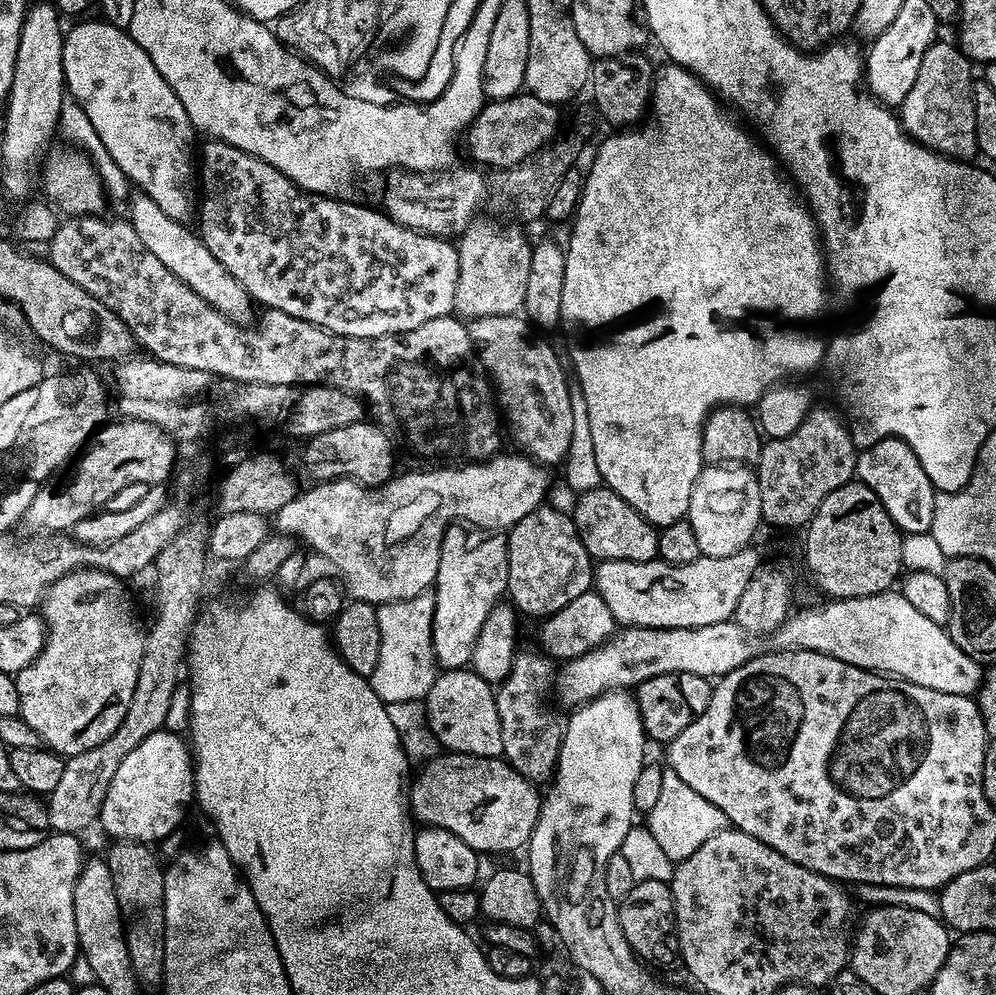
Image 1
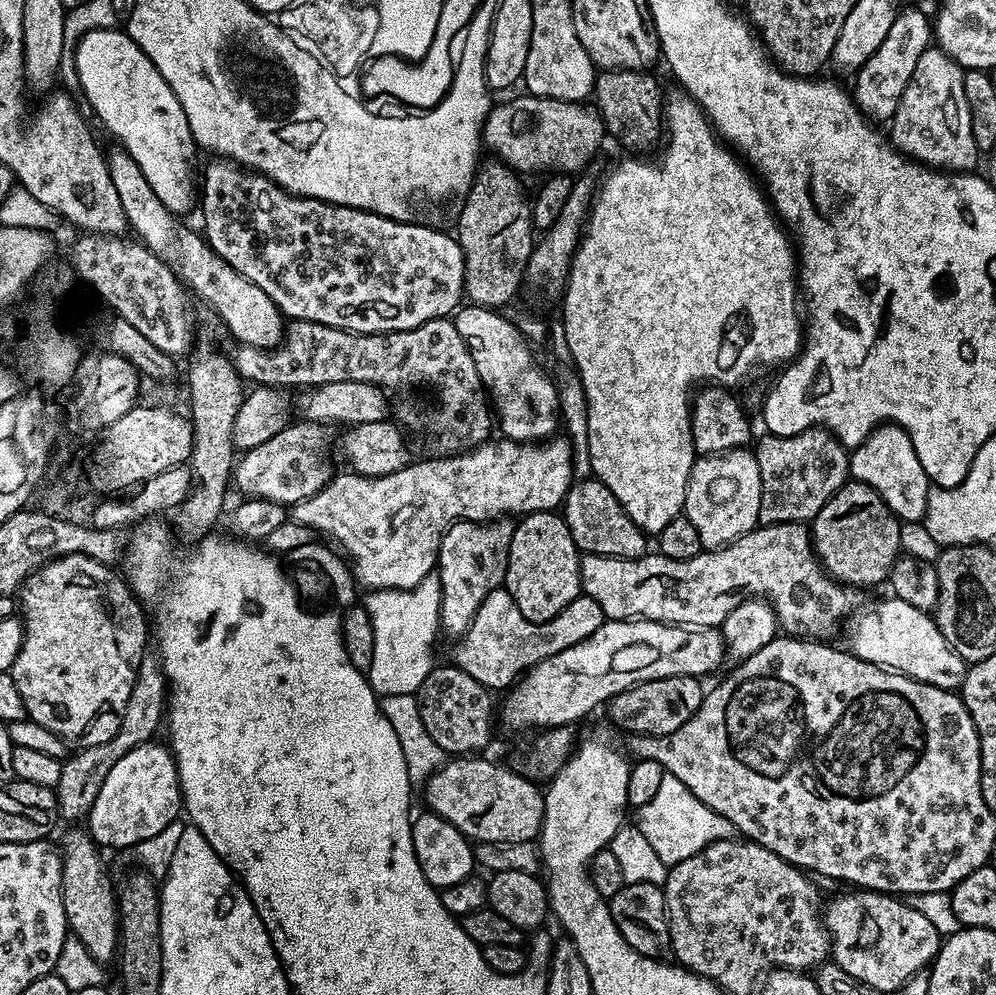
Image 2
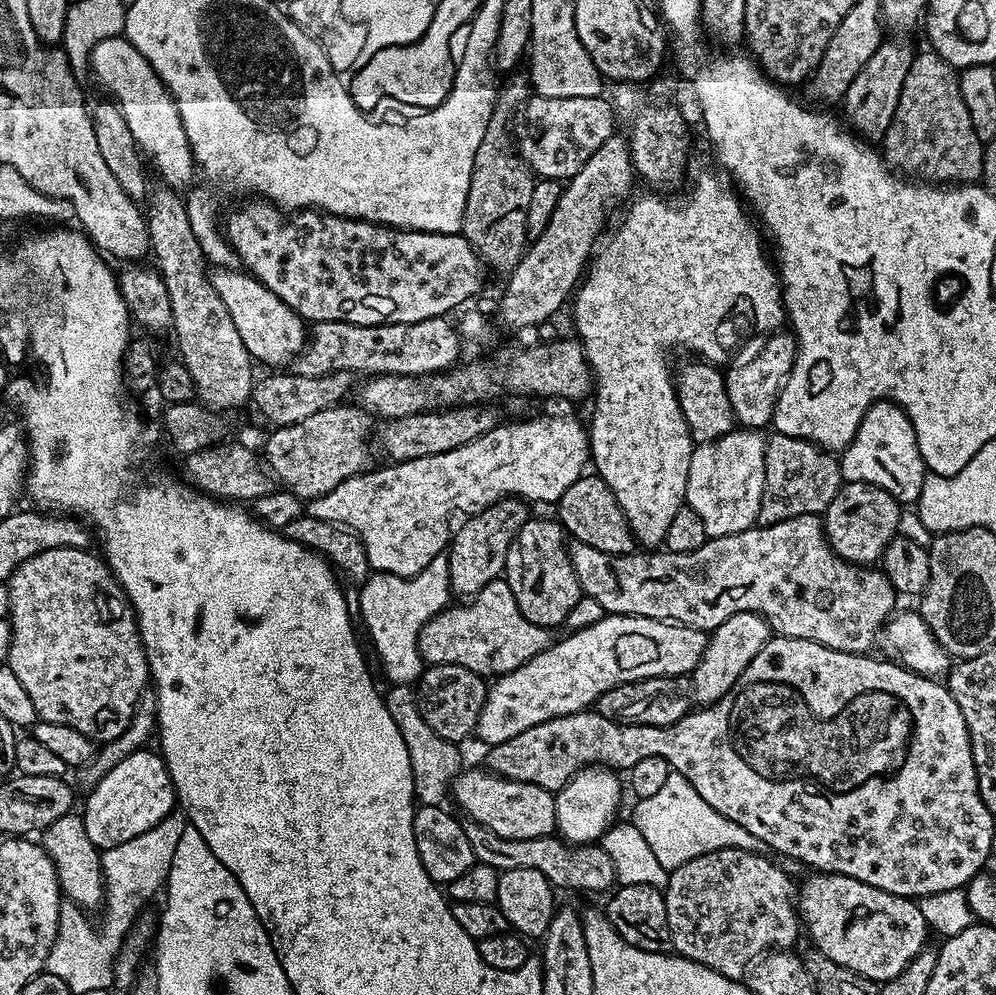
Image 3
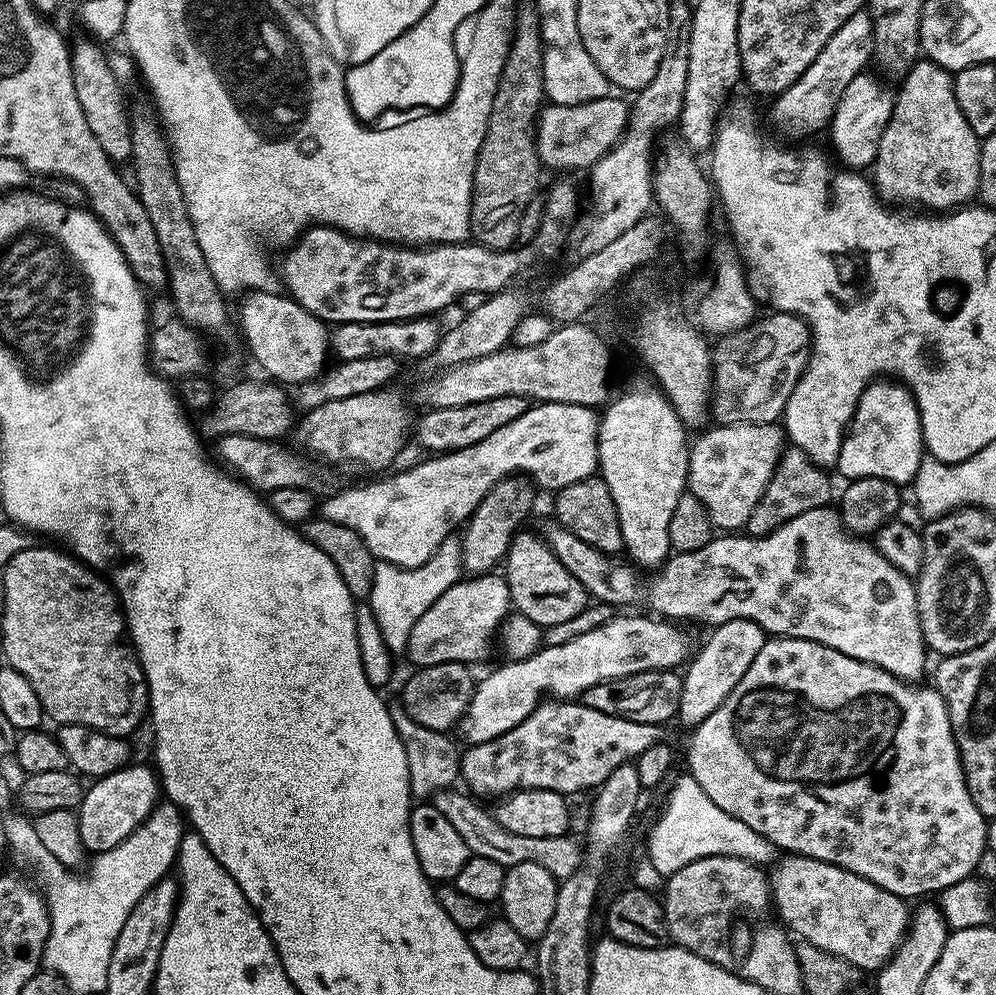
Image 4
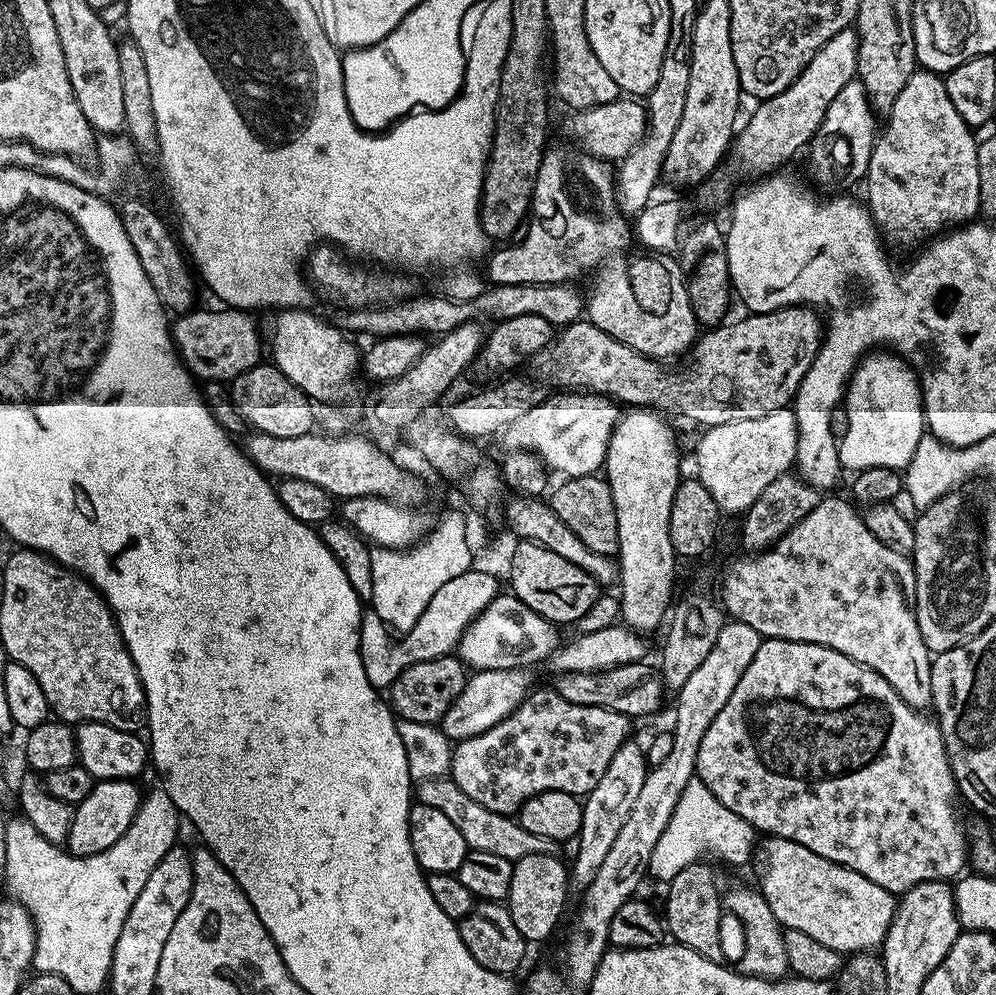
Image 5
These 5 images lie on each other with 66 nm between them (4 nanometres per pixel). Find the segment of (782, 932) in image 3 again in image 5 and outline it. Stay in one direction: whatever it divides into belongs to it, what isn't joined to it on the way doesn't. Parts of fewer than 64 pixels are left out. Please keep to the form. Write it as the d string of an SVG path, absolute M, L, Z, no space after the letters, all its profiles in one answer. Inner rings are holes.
M697 862L686 866L686 870L682 870L674 877L673 880L667 881L668 901L662 907L662 916L666 921L666 932L675 943L694 950L698 955L705 956L708 960L717 962L723 961L724 948L720 945L720 912L722 913L722 887L716 881L716 872L710 865L705 862Z

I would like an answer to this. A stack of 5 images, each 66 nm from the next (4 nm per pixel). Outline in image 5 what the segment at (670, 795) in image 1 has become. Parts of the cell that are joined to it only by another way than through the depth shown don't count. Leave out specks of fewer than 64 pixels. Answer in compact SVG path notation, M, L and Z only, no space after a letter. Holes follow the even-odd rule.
M700 779L686 782L686 790L682 790L682 798L678 798L678 806L674 806L674 814L662 830L662 838L658 838L658 846L650 854L647 875L661 882L673 880L686 866L697 863L701 859L700 852L713 852L722 856L732 864L744 864L753 859L754 849L758 843L756 829L750 827L734 810L726 810L722 802L714 796Z

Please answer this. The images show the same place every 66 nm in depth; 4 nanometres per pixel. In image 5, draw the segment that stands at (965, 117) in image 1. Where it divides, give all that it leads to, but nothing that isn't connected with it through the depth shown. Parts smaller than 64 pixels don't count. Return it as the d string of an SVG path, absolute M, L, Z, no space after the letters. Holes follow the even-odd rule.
M917 70L910 78L910 82L906 82L906 86L902 86L902 94L898 94L898 98L894 98L894 106L886 113L888 125L883 125L882 131L876 137L876 148L870 154L870 166L866 177L866 185L868 184L868 200L866 199L866 207L872 216L872 221L877 229L882 233L883 239L889 245L892 244L916 244L919 240L923 242L931 241L933 238L949 231L955 230L969 222L977 219L980 212L980 187L978 186L978 150L976 149L977 137L972 137L973 129L968 126L958 114L958 110L954 108L954 103L950 102L950 97L946 92L944 85L945 77L935 72L927 70Z

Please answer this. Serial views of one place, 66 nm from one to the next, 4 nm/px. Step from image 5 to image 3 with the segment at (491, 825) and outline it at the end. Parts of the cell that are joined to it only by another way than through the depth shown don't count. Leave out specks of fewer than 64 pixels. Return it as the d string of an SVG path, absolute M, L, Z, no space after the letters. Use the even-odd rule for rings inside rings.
M468 822L464 824L466 830L466 838L470 838L472 843L472 855L479 863L486 866L494 866L497 870L504 871L506 869L534 869L542 873L548 881L551 882L555 889L560 888L580 888L588 892L604 892L611 891L617 883L614 874L614 864L610 859L610 854L597 843L571 845L567 841L561 840L555 835L543 836L542 838L532 839L506 839L498 834L494 834L490 830L486 830L481 824Z

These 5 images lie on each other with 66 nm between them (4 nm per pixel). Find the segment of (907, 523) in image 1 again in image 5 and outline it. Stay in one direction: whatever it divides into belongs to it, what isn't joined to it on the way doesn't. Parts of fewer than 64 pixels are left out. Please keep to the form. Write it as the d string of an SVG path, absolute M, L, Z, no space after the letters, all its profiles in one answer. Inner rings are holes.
M873 351L856 365L844 393L842 412L843 408L848 415L848 429L838 440L841 469L849 468L849 473L855 474L871 468L907 468L914 450L918 450L918 442L926 434L917 369L899 354Z

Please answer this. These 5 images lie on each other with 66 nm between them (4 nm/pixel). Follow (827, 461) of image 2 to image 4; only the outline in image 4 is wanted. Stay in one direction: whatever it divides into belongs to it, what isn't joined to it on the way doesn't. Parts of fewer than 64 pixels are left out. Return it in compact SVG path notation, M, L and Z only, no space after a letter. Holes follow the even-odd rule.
M785 447L777 462L773 476L770 478L765 492L754 506L753 513L746 525L747 535L765 536L767 532L778 530L790 518L798 518L798 514L806 514L806 510L823 508L832 496L832 480L825 469L820 468L800 448Z

